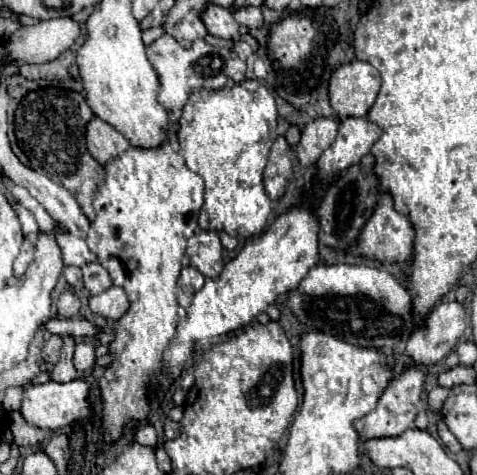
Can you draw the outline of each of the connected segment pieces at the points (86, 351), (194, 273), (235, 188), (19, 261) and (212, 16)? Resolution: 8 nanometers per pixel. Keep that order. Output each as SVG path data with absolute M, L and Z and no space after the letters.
M80 342L74 350L74 366L78 372L90 372L94 368L94 344L92 342Z
M186 266L180 272L178 278L178 304L182 308L186 308L192 300L192 296L204 286L204 276L194 268L194 266Z
M228 80L226 86L220 90L200 88L190 94L176 122L176 128L178 128L176 134L180 142L180 154L186 166L192 172L200 174L206 184L204 204L202 204L200 218L198 218L198 224L202 230L216 230L216 232L224 230L230 236L242 236L242 238L250 238L264 230L266 220L272 212L272 206L264 192L262 172L264 172L270 148L278 137L278 118L274 96L258 80L242 80L242 82Z
M24 240L20 254L14 260L14 276L20 278L26 272L26 268L32 264L32 260L34 260L34 244L30 240Z
M208 6L208 10L202 16L208 32L212 36L218 38L226 38L232 40L234 44L240 40L240 32L238 32L238 22L234 20L232 12L228 8L220 8L220 6Z

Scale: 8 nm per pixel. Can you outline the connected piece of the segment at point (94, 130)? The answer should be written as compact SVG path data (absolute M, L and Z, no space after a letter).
M92 118L86 126L86 146L94 160L104 166L110 160L118 158L124 150L128 150L130 142L116 128L108 126L100 118Z

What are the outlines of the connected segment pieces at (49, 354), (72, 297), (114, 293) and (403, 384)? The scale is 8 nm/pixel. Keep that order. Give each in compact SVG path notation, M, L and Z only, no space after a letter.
M52 336L48 342L44 342L44 348L42 348L42 358L46 362L56 362L58 356L60 356L60 348L62 348L62 338L60 336Z
M64 292L58 300L58 314L64 316L64 318L70 318L70 316L76 316L78 310L80 310L80 300L74 292Z
M112 286L106 292L94 294L88 298L88 306L94 314L104 316L104 318L120 318L126 310L128 310L128 296L124 292L124 288Z
M410 364L402 370L402 374L396 374L394 380L390 380L390 384L386 386L386 392L382 392L374 412L362 416L362 420L354 422L354 428L358 428L360 438L370 440L370 438L388 438L388 436L400 436L402 432L406 432L408 428L412 428L414 418L420 410L420 398L424 392L424 372L420 368L416 368L416 364Z

